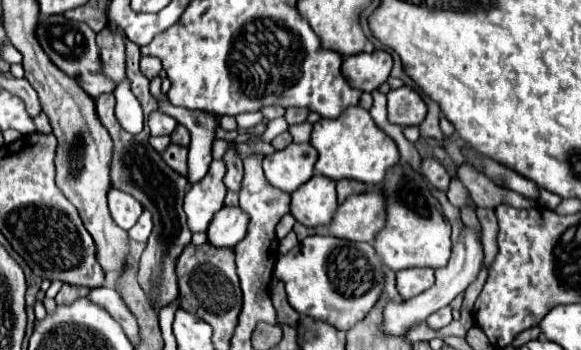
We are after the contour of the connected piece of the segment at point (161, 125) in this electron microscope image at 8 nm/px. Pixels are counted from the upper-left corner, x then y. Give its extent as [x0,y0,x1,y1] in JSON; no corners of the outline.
[149,112,177,134]

